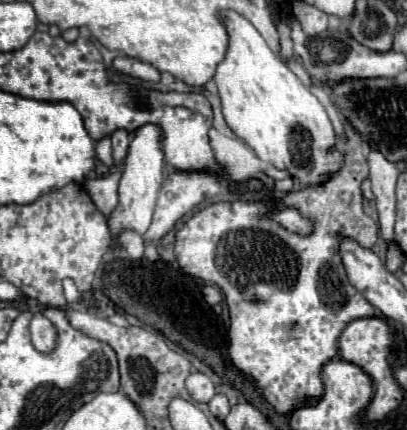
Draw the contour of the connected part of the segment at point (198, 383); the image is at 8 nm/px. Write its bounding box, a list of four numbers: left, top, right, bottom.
[187,372,215,402]

